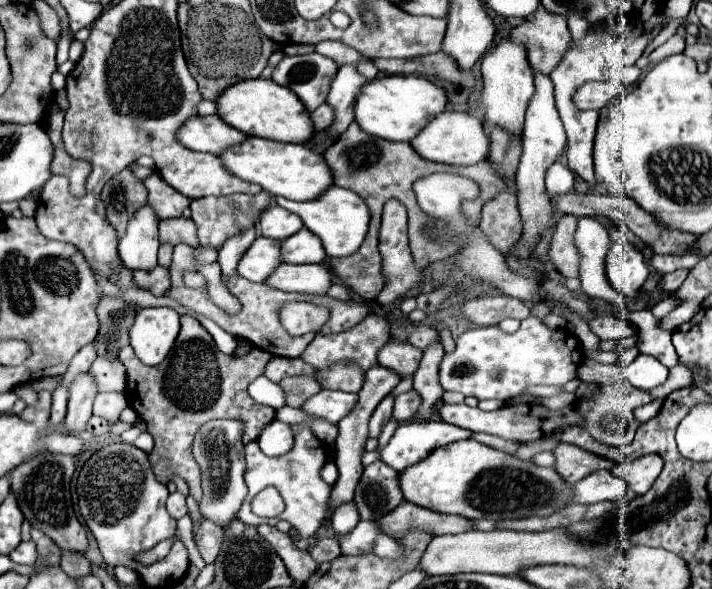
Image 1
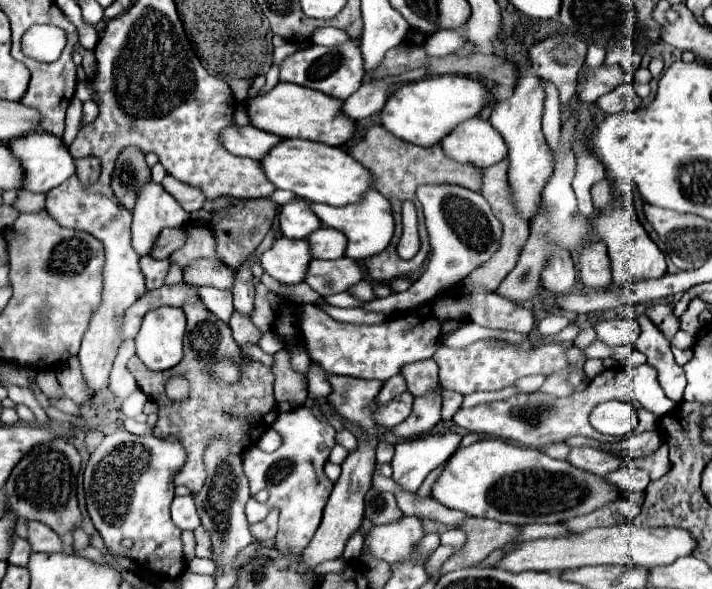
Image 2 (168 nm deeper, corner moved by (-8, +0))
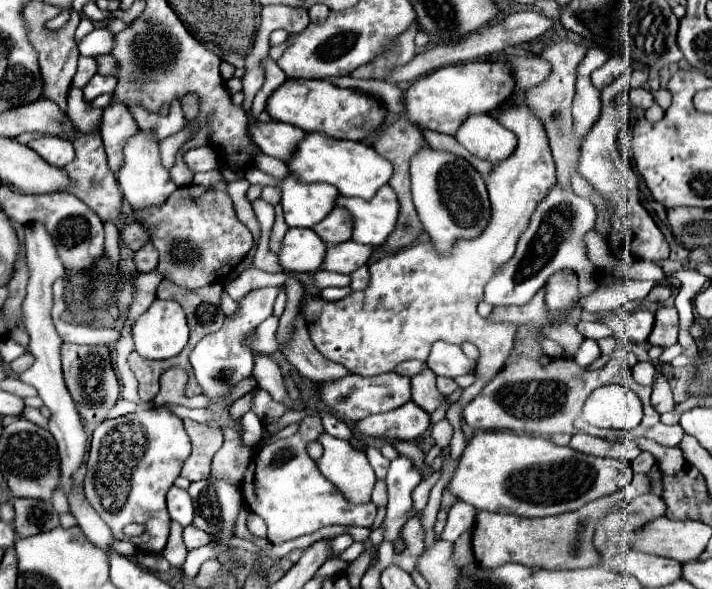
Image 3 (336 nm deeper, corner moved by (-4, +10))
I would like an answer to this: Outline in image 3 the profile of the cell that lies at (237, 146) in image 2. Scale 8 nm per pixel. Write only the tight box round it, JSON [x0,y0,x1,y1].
[250,120,308,162]

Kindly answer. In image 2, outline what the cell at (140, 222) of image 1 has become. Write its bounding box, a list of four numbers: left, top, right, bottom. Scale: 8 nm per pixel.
[132,182,188,256]

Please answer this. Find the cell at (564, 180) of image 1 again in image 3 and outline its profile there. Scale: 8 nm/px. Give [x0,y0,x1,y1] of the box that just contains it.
[484,184,596,306]

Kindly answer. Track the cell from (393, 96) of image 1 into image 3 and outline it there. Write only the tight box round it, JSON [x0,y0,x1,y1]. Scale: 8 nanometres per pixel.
[404,62,516,136]

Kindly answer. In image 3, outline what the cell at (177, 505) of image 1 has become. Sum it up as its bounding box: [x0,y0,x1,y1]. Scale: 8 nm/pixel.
[168,486,194,526]

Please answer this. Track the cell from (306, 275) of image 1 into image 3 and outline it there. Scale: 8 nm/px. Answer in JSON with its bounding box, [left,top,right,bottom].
[322,242,372,274]

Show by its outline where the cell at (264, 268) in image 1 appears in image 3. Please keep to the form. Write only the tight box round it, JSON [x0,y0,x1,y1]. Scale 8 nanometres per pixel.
[278,228,328,274]

